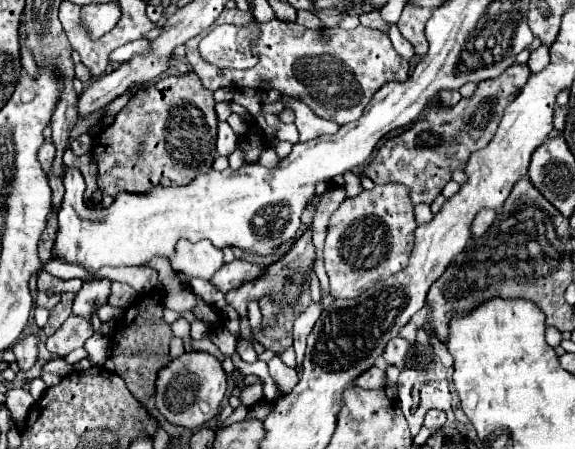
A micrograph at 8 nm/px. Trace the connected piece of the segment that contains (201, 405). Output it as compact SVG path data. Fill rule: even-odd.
M187 351L159 371L157 409L173 423L187 429L199 429L217 417L227 393L227 373L221 361L205 351Z

